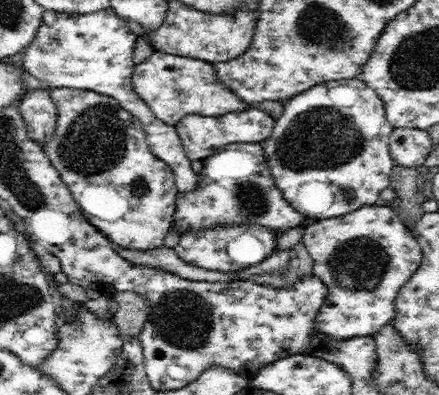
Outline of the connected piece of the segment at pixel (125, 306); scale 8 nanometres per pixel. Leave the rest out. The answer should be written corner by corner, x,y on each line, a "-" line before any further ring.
117,291
112,298
119,304
119,309
112,318
119,328
121,339
125,341
138,336
149,313
149,302
145,300
145,296
137,292

